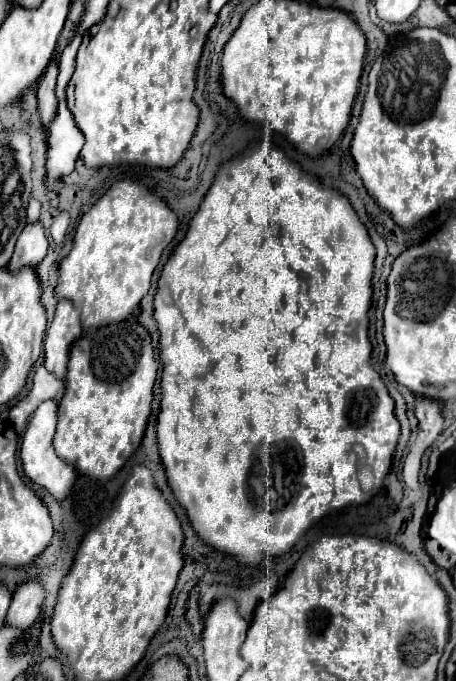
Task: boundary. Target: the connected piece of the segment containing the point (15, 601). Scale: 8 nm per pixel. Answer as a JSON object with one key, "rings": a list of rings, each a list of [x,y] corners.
{"rings":[[[38,579],[26,581],[14,591],[6,623],[16,625],[20,629],[28,629],[38,619],[44,601],[46,601],[46,591],[42,583]]]}

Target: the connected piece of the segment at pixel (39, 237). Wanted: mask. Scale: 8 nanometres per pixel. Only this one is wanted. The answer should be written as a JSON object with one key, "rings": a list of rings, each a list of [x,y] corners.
{"rings":[[[28,223],[24,227],[24,231],[20,233],[18,241],[16,241],[16,249],[14,249],[14,255],[8,263],[10,271],[16,271],[24,265],[28,267],[36,267],[44,255],[46,255],[46,249],[48,249],[48,239],[44,235],[44,229],[40,223]]]}

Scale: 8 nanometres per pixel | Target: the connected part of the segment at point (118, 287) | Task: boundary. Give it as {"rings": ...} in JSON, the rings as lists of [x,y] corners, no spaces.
{"rings":[[[118,181],[114,183],[92,207],[86,211],[78,223],[72,251],[60,263],[60,277],[56,285],[58,299],[70,299],[80,305],[82,327],[100,327],[112,321],[124,321],[148,293],[152,271],[156,269],[164,247],[174,239],[178,229],[178,217],[164,205],[160,197],[148,191],[146,185],[138,181]]]}

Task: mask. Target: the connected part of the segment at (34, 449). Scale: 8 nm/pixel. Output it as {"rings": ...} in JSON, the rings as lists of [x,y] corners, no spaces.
{"rings":[[[46,399],[44,403],[38,405],[38,409],[32,413],[28,427],[24,431],[22,437],[22,445],[20,445],[20,459],[22,459],[22,467],[28,479],[32,479],[36,485],[44,487],[48,493],[52,493],[56,499],[64,499],[70,493],[70,487],[76,479],[76,471],[70,463],[66,463],[64,459],[60,459],[54,453],[54,429],[56,429],[56,411],[58,411],[58,403],[54,399]]]}

